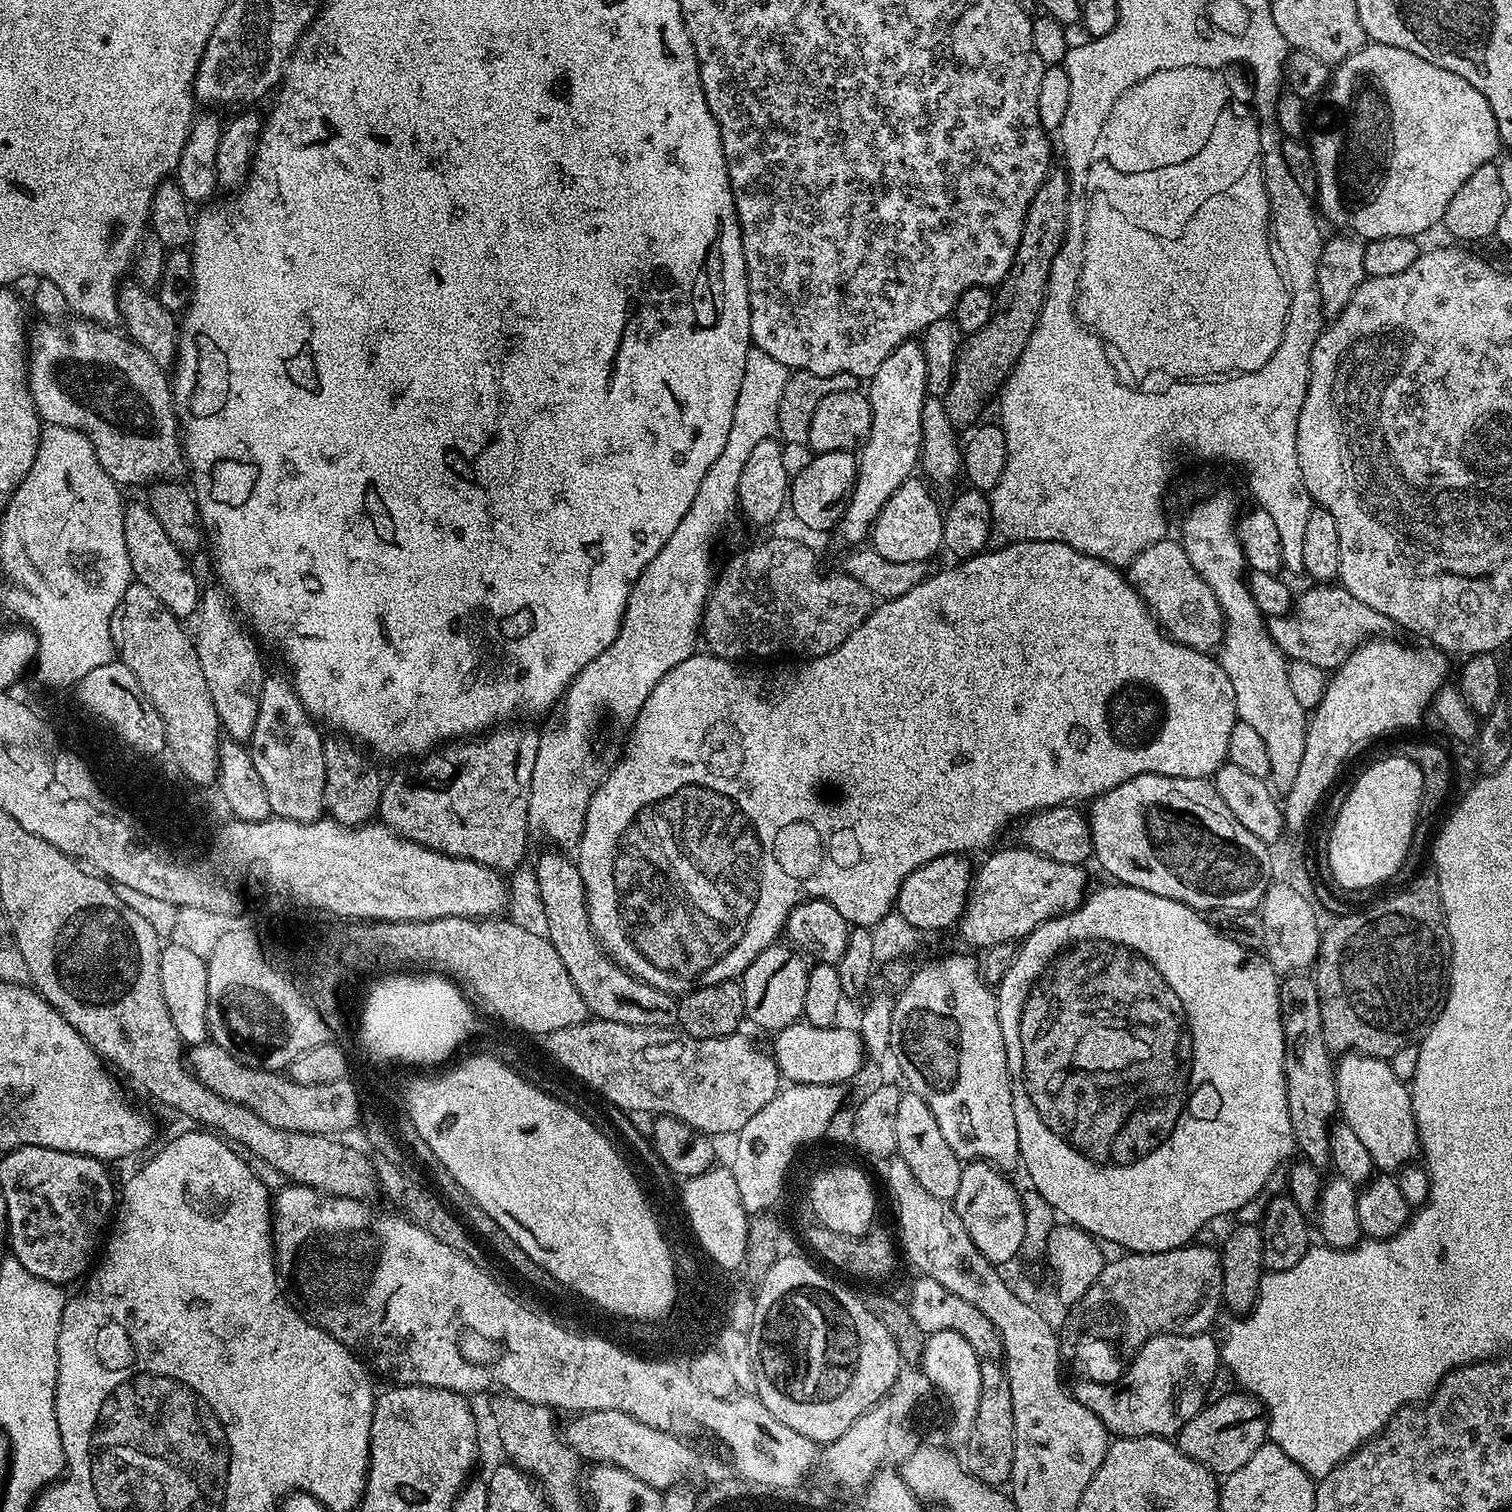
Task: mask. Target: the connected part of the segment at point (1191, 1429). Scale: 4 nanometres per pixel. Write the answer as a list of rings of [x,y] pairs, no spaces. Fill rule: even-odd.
[[[1243,1390],[1235,1391],[1221,1400],[1205,1403],[1200,1413],[1190,1418],[1178,1433],[1180,1449],[1220,1478],[1246,1466],[1268,1440],[1268,1417],[1264,1405]]]

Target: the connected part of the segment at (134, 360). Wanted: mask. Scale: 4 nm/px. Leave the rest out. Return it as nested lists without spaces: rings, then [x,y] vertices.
[[[72,318],[74,320],[67,322],[44,322],[40,328],[40,361],[34,364],[34,371],[30,376],[30,387],[32,397],[36,403],[36,410],[40,413],[41,421],[45,425],[55,426],[58,428],[73,428],[79,432],[84,432],[92,439],[94,450],[98,454],[98,462],[102,462],[102,470],[106,470],[106,474],[110,474],[110,478],[115,484],[127,486],[127,484],[144,484],[151,485],[153,482],[168,482],[181,471],[186,468],[184,458],[184,450],[182,447],[182,429],[179,420],[176,419],[176,404],[172,401],[172,386],[170,383],[169,373],[154,358],[150,358],[150,354],[146,354],[146,350],[142,350],[142,346],[132,343],[127,335],[120,336],[111,327],[94,324],[91,320],[83,318]]]

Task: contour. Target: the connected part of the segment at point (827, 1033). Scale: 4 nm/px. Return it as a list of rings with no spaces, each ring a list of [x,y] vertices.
[[[797,1022],[775,1033],[776,1040],[770,1055],[780,1067],[781,1077],[793,1084],[843,1084],[847,1085],[866,1064],[864,1042],[855,1027],[819,1028],[807,1022]]]

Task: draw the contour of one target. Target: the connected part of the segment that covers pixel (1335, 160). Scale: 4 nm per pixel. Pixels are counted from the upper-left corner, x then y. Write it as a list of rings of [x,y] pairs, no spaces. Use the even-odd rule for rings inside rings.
[[[1375,42],[1365,43],[1363,48],[1350,54],[1341,64],[1335,65],[1326,89],[1327,96],[1328,109],[1320,120],[1320,129],[1316,133],[1315,131],[1311,133],[1312,140],[1310,136],[1312,157],[1318,174],[1314,200],[1318,205],[1319,215],[1325,221],[1328,219],[1336,227],[1333,229],[1343,230],[1364,242],[1395,236],[1420,238],[1423,232],[1430,231],[1435,224],[1439,225],[1443,221],[1446,205],[1450,202],[1450,198],[1454,198],[1455,192],[1462,187],[1462,182],[1466,182],[1466,178],[1470,178],[1470,174],[1474,174],[1478,166],[1493,163],[1502,148],[1496,115],[1490,102],[1486,102],[1481,92],[1474,90],[1474,86],[1470,86],[1466,78],[1458,78],[1458,74],[1450,74],[1450,70],[1442,70],[1442,66],[1434,66],[1434,62],[1426,62],[1426,58],[1418,58],[1418,54],[1410,54],[1410,50],[1398,50],[1398,46],[1386,46]]]

